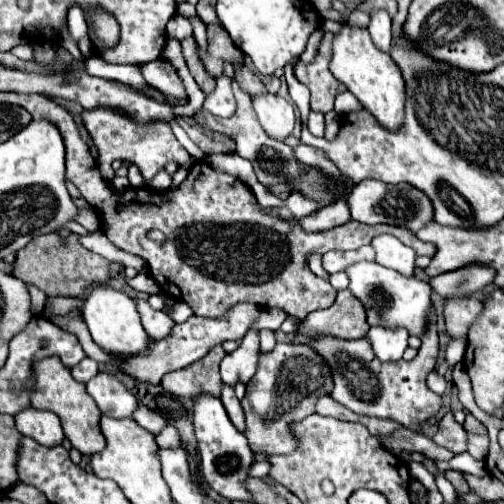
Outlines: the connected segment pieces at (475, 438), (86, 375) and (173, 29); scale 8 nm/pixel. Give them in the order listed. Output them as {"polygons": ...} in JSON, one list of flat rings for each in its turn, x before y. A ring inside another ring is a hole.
{"polygons":[[[469,433,467,451,469,451,471,457,475,457,477,461,485,461,485,457,487,457,487,447,489,447,489,437,487,437,487,435]],[[85,357,85,359,79,361,75,367,71,367,73,377,75,377,77,381,81,381,81,383,87,383,89,379,93,379,93,375,95,375,97,371,99,371,99,363,93,361,93,359,89,359,89,357]],[[171,19,167,23,167,33,169,33,169,37,177,37,181,41,183,37,191,37,193,35,193,25,185,23,183,19]]]}

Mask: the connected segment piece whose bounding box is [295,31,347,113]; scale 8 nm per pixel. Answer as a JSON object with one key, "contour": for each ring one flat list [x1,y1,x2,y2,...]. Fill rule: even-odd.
{"contour":[[323,33,317,57,313,63,303,63,299,61,295,65,295,77,309,87,311,91,311,111,319,113,329,113,333,111,333,101,339,93,343,93,347,87,337,81,331,71,329,71,329,61,331,61,331,39,333,33]]}

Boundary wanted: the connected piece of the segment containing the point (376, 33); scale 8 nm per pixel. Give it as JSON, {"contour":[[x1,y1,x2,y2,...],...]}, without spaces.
{"contour":[[371,11,369,13,371,21,369,21,369,33,373,43,381,49,381,51,389,51,389,43,391,43,391,17,387,15,387,11]]}

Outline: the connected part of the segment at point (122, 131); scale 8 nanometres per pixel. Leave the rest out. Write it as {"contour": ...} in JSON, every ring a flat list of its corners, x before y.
{"contour":[[95,107,91,111,83,111,81,115,83,115,87,131,91,133,99,149,99,169,105,179,113,179,111,163,115,159,137,165,145,183,149,183,153,175,161,167,165,167,169,161,177,161,179,167,185,167,185,169,191,167,191,155,181,147,169,123,165,121,137,121,137,119,131,119,125,111,113,109,113,107]]}

